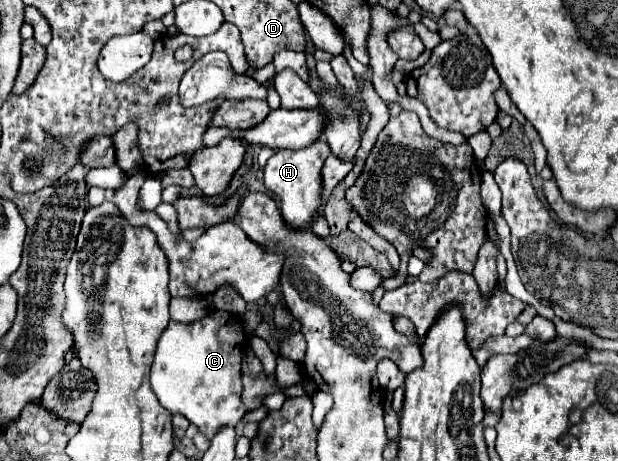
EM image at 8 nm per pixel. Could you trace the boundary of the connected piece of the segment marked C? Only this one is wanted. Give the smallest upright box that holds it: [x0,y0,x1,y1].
[150,311,246,439]

